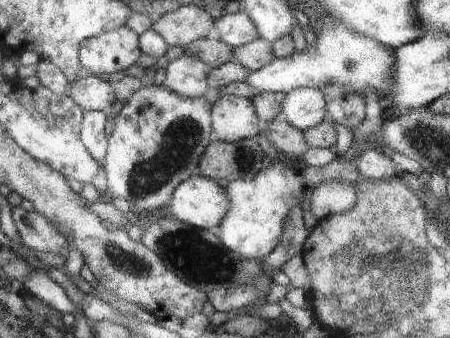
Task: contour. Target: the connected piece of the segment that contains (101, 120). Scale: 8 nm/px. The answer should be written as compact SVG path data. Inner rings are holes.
M84 111L84 116L83 142L103 166L110 152L110 136L107 136L105 130L109 124L109 116L103 111Z

